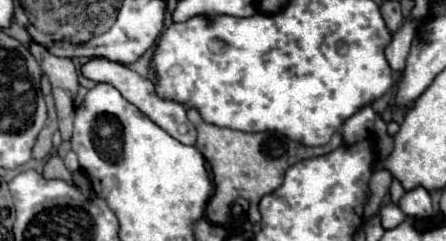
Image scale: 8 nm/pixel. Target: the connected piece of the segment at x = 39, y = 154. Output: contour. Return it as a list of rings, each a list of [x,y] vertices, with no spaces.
[[[42,76],[42,94],[44,94],[46,104],[48,104],[48,120],[46,120],[46,126],[38,134],[38,140],[32,148],[32,158],[48,158],[50,156],[50,152],[52,152],[52,134],[58,128],[56,108],[54,108],[54,98],[52,98],[48,76]]]

